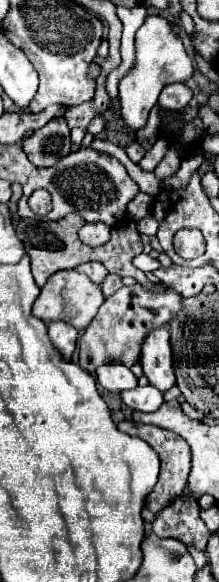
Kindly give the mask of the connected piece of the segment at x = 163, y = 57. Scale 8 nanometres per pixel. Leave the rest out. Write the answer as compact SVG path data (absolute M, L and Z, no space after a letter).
M147 16L135 36L135 66L118 85L119 112L123 126L131 132L145 126L149 110L157 104L159 92L167 82L187 82L195 74L193 60L187 54L183 40L171 32L171 24L161 16Z

